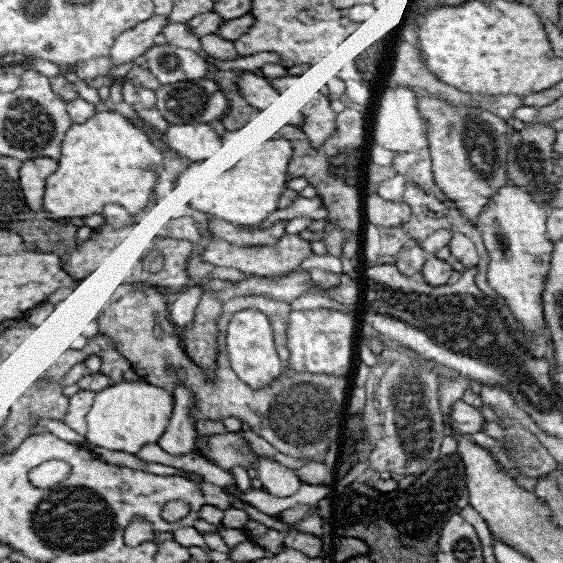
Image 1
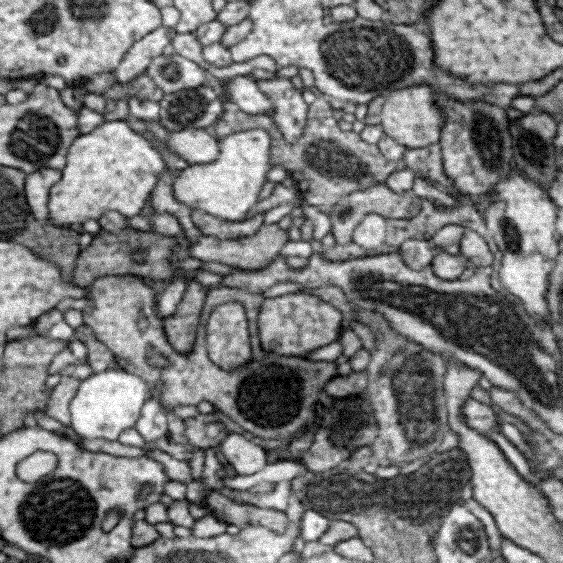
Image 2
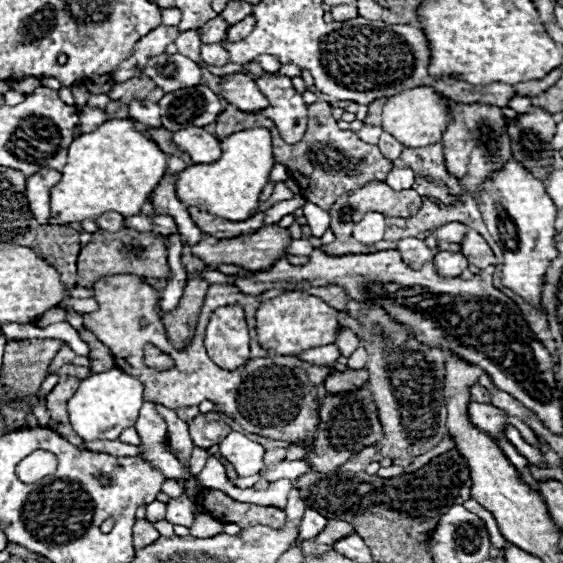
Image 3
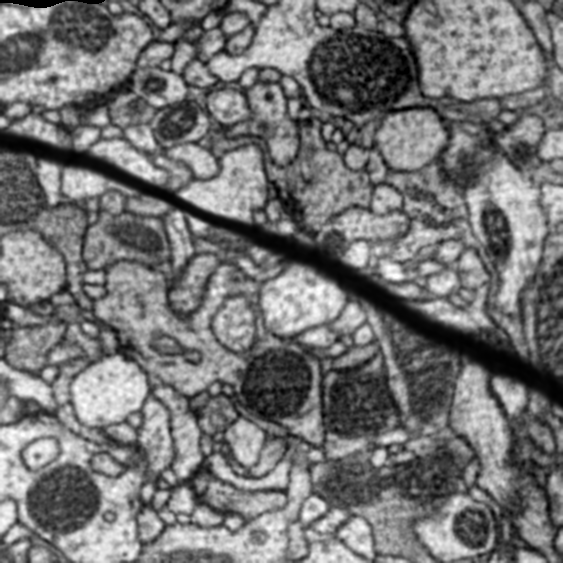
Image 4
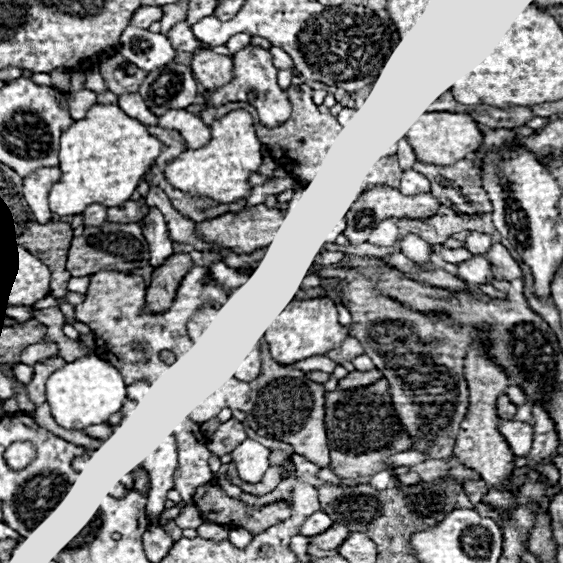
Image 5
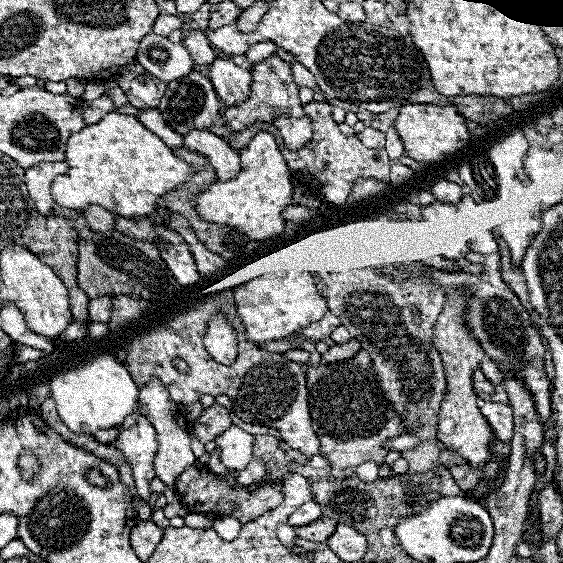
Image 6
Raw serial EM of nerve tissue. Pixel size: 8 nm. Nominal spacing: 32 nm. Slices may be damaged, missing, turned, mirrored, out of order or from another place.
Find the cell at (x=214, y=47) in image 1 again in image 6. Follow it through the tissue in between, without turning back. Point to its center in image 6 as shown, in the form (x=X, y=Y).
(x=200, y=50)

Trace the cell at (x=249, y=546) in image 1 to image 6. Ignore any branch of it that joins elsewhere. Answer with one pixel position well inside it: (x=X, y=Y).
(x=202, y=522)

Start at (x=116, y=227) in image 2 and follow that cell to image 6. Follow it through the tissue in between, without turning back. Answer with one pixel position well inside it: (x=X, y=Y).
(x=98, y=217)

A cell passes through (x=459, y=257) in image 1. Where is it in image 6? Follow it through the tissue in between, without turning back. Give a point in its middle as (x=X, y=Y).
(x=481, y=239)

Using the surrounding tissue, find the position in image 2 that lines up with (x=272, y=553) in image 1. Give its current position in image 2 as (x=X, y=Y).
(x=237, y=529)

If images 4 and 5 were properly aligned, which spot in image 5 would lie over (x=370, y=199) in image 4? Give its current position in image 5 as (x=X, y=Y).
(x=400, y=183)

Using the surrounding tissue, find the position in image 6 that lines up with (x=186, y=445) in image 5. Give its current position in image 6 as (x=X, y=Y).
(x=168, y=431)

